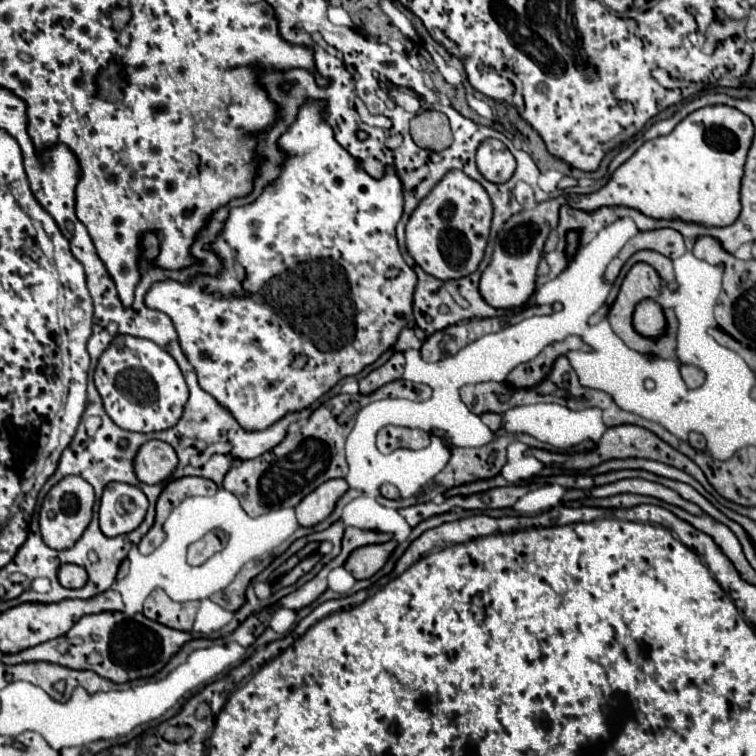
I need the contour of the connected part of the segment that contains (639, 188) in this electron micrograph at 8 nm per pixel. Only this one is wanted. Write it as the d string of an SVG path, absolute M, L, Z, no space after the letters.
M714 104L694 110L670 134L644 142L596 192L580 196L582 210L630 206L652 218L680 218L704 226L726 226L740 212L740 180L754 138L752 120L740 110Z

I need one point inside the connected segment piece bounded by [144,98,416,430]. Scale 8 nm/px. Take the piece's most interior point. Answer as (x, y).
(313, 287)

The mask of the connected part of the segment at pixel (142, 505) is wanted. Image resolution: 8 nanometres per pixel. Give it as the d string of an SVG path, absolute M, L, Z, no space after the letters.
M110 482L100 498L100 528L106 536L128 534L140 526L146 516L148 500L138 486Z

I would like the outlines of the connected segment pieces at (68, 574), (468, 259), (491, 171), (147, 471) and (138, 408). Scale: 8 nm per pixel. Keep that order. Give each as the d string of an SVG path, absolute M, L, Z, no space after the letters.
M62 564L58 570L58 580L64 588L82 588L88 580L88 574L82 566L76 564Z
M450 170L414 208L405 228L406 248L430 276L456 280L478 268L488 242L490 220L492 202L484 186L470 180L462 170Z
M486 138L476 152L476 164L480 174L496 184L508 182L516 170L516 160L504 142L496 138Z
M148 440L134 458L134 472L144 484L158 484L172 476L176 464L178 458L170 444L162 440Z
M114 336L94 370L94 386L112 422L130 432L158 432L172 428L188 400L188 388L176 360L158 344L136 336Z

